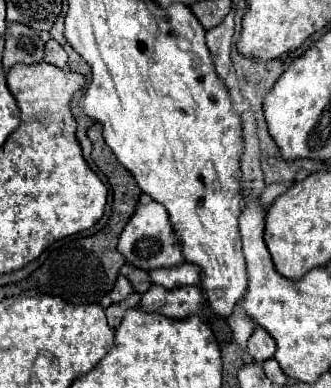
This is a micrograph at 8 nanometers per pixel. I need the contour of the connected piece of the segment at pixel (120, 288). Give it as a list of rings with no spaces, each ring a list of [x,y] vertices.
[[[119,275],[117,277],[117,283],[113,285],[113,289],[109,291],[109,297],[111,297],[111,301],[123,301],[127,295],[131,295],[133,293],[133,289],[131,289],[131,283],[123,277],[123,275]]]

